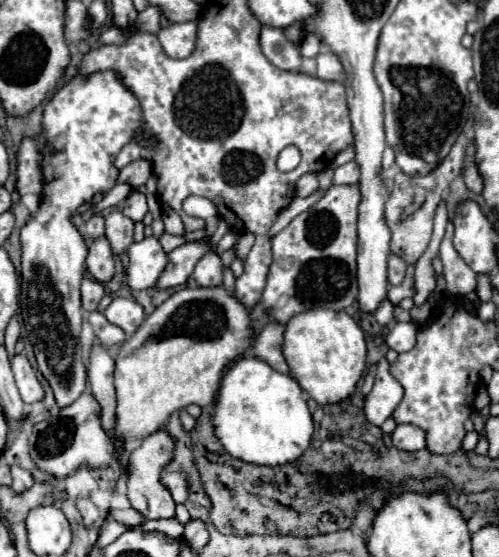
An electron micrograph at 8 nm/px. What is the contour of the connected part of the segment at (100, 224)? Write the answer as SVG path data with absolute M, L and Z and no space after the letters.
M98 213L86 221L86 239L104 235L104 217Z

